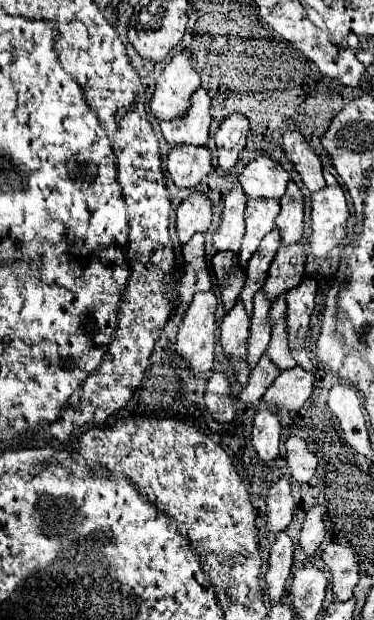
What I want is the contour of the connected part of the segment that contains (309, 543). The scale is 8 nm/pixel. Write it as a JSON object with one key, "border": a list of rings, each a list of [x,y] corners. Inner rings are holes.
{"border":[[[320,505],[312,507],[302,523],[300,529],[300,549],[306,557],[314,557],[324,541],[324,513]]]}

